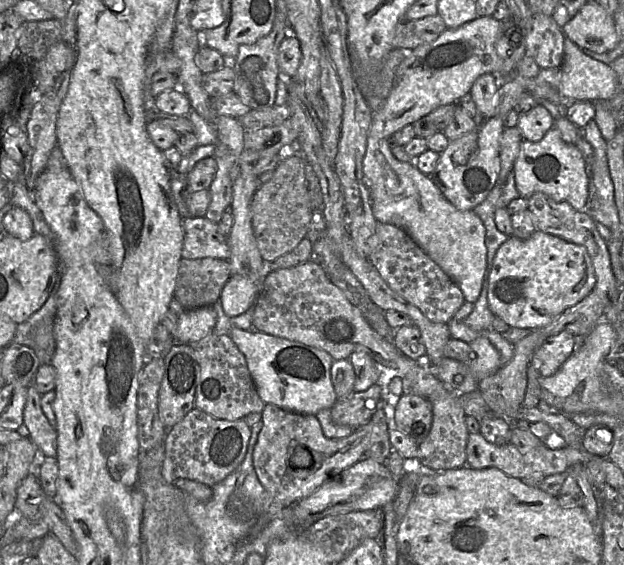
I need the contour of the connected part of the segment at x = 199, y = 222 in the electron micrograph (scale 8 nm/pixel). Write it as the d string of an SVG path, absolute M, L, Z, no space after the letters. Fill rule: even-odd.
M189 216L182 219L182 258L214 258L228 260L231 255L228 236L224 236L218 225L204 216Z

